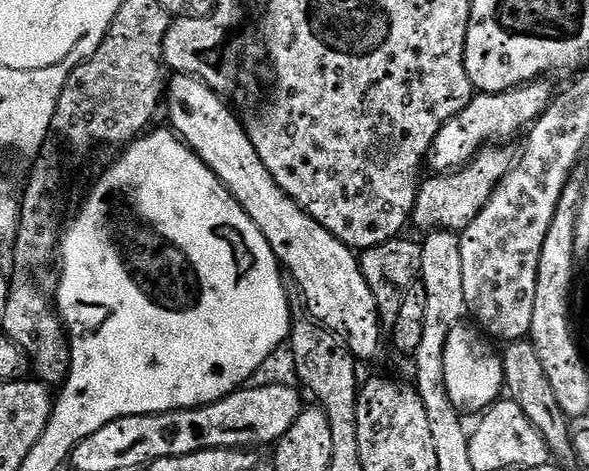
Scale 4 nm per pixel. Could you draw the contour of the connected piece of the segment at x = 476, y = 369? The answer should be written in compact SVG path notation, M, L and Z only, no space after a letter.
M462 323L453 326L446 339L446 375L447 375L447 387L449 404L455 409L460 411L464 409L466 411L480 411L490 406L500 395L501 391L504 391L506 385L506 372L504 370L503 358L490 347L489 343L484 340L485 334L479 329L479 331L472 327L468 328L466 324Z

